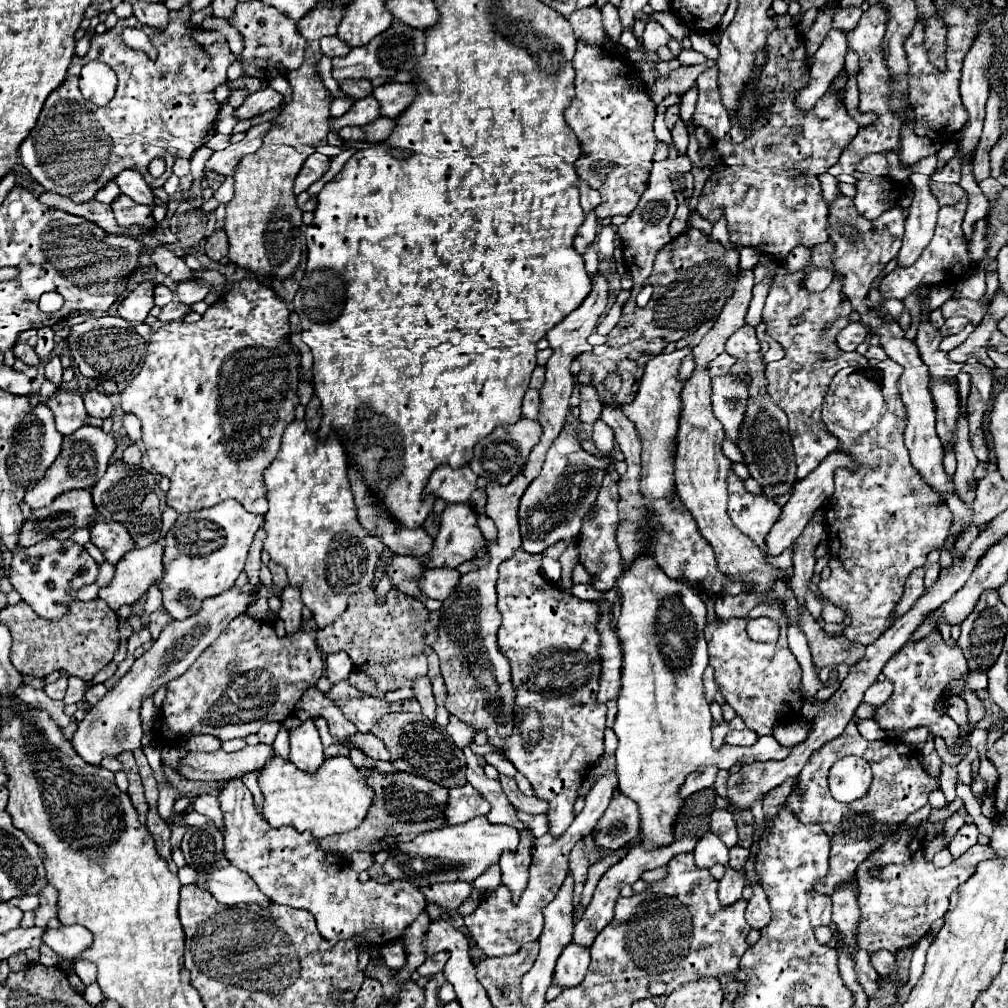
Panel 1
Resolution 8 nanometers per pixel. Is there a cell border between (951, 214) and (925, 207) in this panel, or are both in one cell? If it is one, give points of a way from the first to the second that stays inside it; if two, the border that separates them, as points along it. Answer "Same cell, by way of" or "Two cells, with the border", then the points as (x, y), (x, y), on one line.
Two cells, with the border (898, 266), (909, 267), (922, 256), (924, 249), (928, 247), (934, 236), (937, 216), (941, 206)

